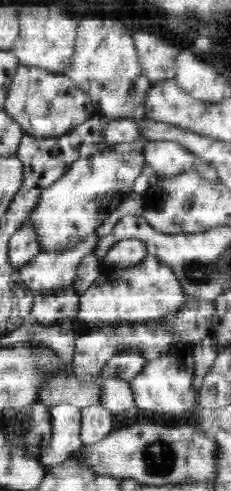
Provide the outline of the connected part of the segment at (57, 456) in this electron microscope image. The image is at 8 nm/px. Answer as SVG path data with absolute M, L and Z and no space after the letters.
M59 403L50 408L52 441L41 451L37 460L46 472L57 465L71 461L83 447L81 433L81 408L69 403Z

